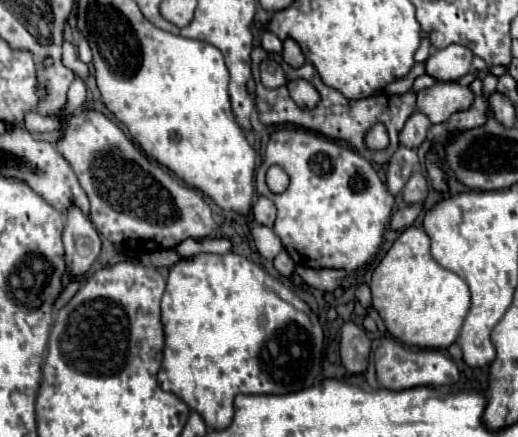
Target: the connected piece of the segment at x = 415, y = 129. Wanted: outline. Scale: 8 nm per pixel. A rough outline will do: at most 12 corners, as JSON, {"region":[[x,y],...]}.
{"region":[[414,112],[400,132],[400,144],[418,148],[430,124],[426,114]]}

